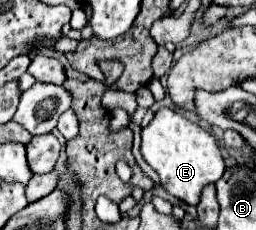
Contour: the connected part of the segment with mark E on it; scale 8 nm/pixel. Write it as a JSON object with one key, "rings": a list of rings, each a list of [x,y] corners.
{"rings":[[[161,107],[151,123],[141,129],[141,155],[147,165],[159,173],[161,187],[191,205],[199,203],[201,189],[207,183],[215,183],[225,173],[225,163],[215,137],[169,107]]]}

